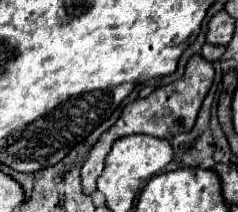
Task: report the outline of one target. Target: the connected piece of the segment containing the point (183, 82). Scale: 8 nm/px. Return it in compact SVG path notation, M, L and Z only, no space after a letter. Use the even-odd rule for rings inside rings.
M195 54L191 56L191 60L187 62L187 68L185 68L185 74L167 84L167 86L161 86L157 88L155 92L151 92L147 98L137 98L135 102L127 104L123 114L119 116L119 120L107 130L101 134L101 138L97 140L97 144L91 148L89 152L89 158L85 160L83 168L81 168L81 186L83 186L83 194L93 194L97 190L95 182L97 178L101 176L103 172L103 162L105 162L105 156L107 152L111 150L113 142L117 138L123 138L123 136L129 136L129 134L151 134L151 136L157 136L157 138L171 138L173 134L179 134L179 132L189 132L195 124L195 118L197 118L197 112L201 108L201 102L205 98L205 94L209 92L213 84L213 66L211 62L207 62L201 54ZM165 108L171 110L171 122L167 122L167 112Z

